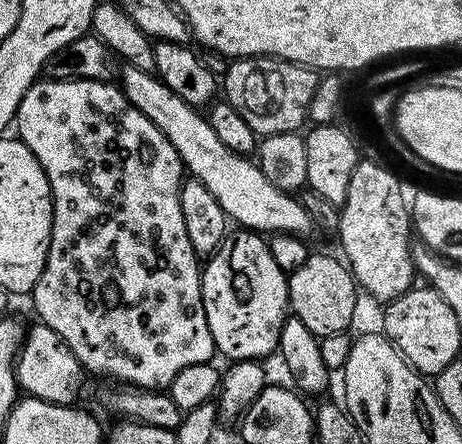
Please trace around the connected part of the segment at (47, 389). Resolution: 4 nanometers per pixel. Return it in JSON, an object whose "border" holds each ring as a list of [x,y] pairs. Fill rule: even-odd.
{"border":[[[41,322],[29,325],[22,341],[22,349],[18,352],[16,361],[18,387],[27,397],[53,404],[73,405],[74,400],[82,392],[82,376],[84,369],[76,354],[68,350],[64,338],[52,330],[52,326]]]}

